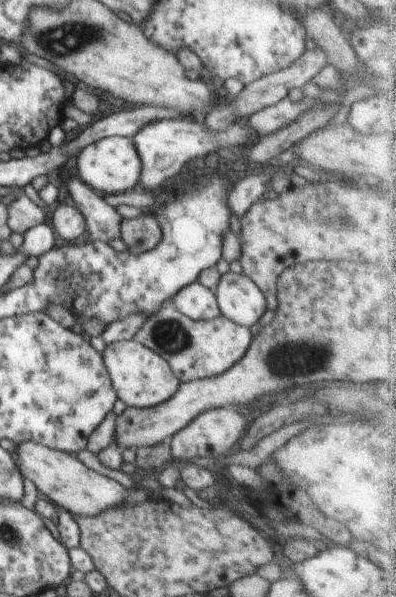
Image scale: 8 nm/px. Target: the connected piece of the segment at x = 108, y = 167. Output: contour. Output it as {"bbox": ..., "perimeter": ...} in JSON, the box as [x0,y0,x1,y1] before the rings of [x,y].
{"bbox":[76,136,142,195],"perimeter":[[[108,136],[81,149],[76,159],[80,180],[101,195],[130,192],[139,183],[142,163],[133,138]]]}

